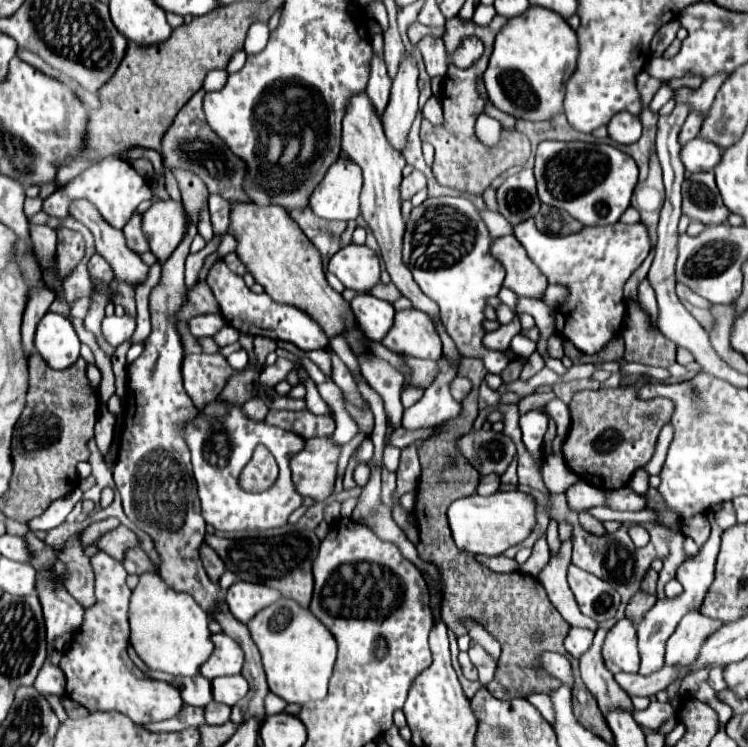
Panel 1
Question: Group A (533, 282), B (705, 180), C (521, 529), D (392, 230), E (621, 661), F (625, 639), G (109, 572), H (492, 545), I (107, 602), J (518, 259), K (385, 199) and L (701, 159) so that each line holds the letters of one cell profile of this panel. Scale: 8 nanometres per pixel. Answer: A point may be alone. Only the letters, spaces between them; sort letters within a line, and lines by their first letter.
A J
B
C H
D K
E F
G I
L

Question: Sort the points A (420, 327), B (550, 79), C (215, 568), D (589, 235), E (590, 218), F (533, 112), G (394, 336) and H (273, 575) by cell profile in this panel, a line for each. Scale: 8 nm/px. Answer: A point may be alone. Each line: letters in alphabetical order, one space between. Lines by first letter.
A G
B F
C
D
E
H

